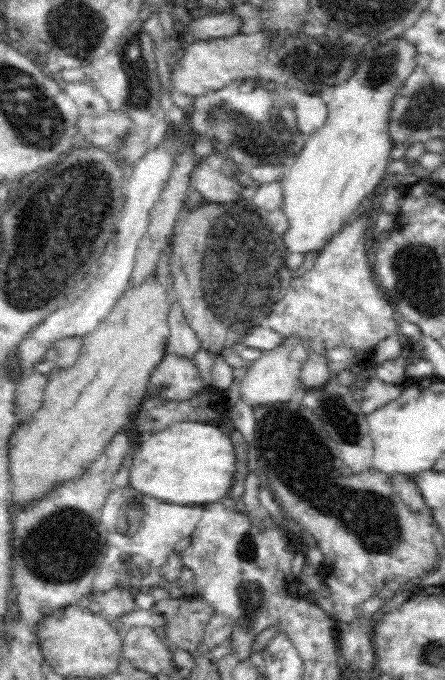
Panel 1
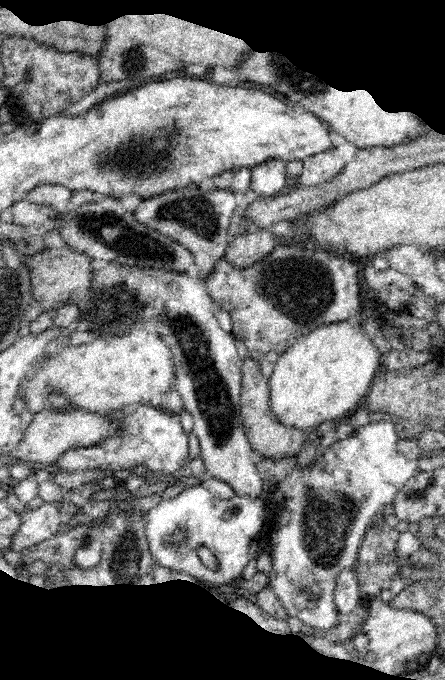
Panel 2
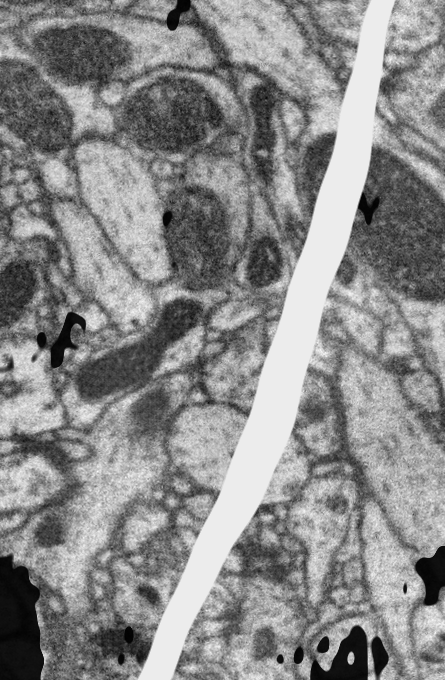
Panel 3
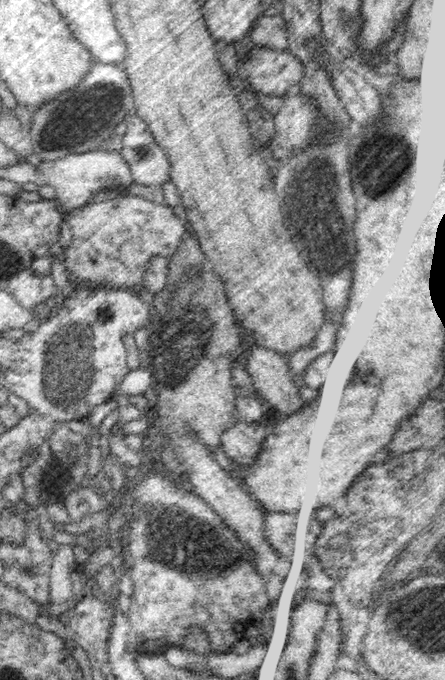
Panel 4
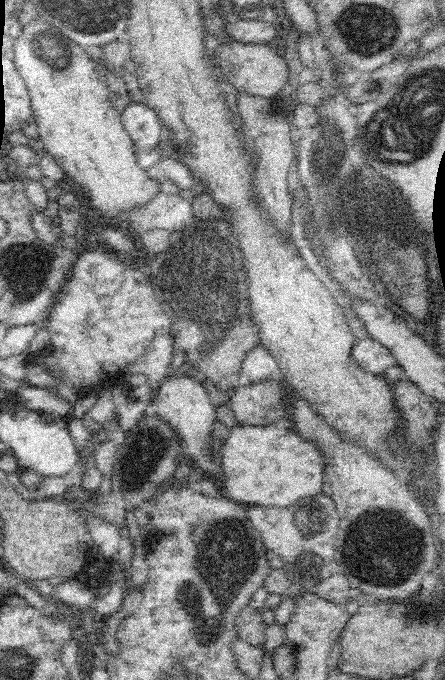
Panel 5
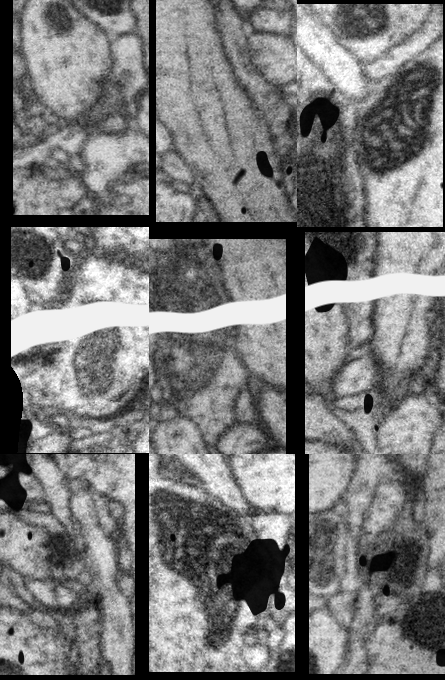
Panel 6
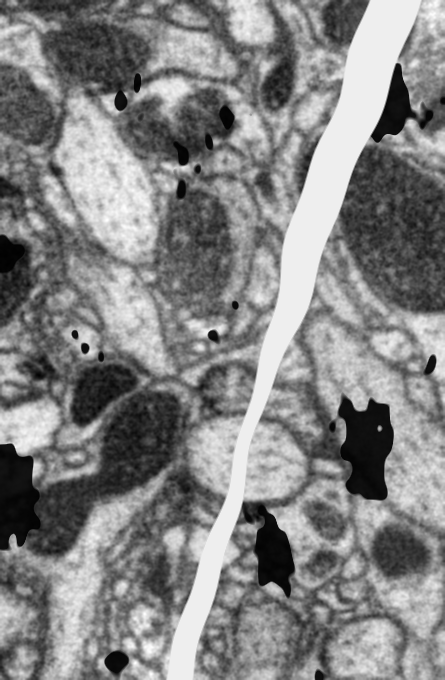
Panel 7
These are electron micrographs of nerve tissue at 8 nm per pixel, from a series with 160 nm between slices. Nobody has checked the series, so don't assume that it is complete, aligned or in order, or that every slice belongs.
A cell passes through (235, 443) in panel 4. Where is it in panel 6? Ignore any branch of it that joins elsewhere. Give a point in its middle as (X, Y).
(241, 440)

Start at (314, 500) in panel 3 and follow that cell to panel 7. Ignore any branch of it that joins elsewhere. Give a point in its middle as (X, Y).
(316, 525)

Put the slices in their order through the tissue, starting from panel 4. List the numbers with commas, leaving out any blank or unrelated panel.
4, 6, 5, 1, 7, 3, 2

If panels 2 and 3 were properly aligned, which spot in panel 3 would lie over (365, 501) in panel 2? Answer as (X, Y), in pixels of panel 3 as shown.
(98, 520)

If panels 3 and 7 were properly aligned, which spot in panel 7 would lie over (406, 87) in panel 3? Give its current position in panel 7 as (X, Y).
(419, 91)

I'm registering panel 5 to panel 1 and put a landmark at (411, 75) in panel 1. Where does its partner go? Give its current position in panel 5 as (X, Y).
(33, 75)

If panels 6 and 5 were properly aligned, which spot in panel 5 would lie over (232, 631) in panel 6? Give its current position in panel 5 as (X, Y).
(232, 628)

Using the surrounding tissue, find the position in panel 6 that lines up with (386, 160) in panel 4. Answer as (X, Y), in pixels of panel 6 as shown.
(393, 152)

